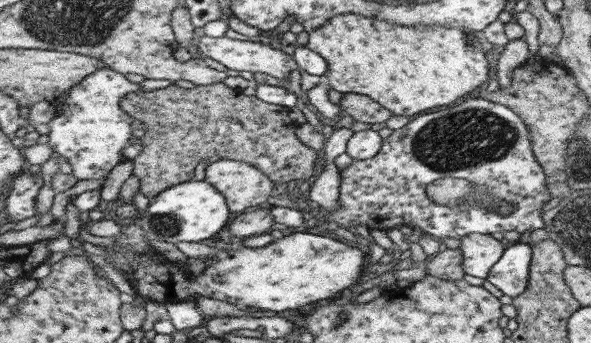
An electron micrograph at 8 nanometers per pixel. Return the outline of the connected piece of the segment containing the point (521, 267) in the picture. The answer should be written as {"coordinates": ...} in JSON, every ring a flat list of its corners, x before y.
{"coordinates":[[526,241,508,243,485,280,502,295,515,298,526,289,530,260,531,248]]}

